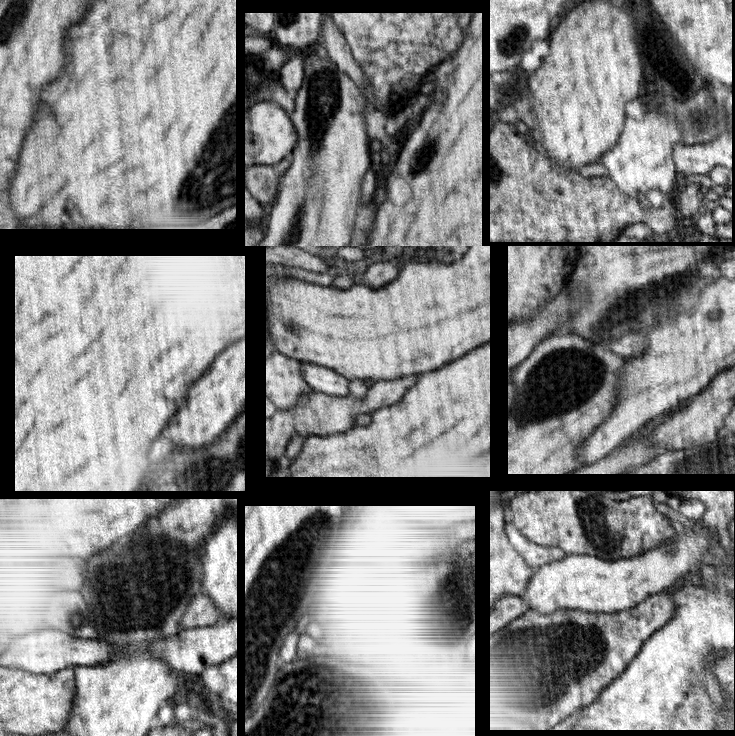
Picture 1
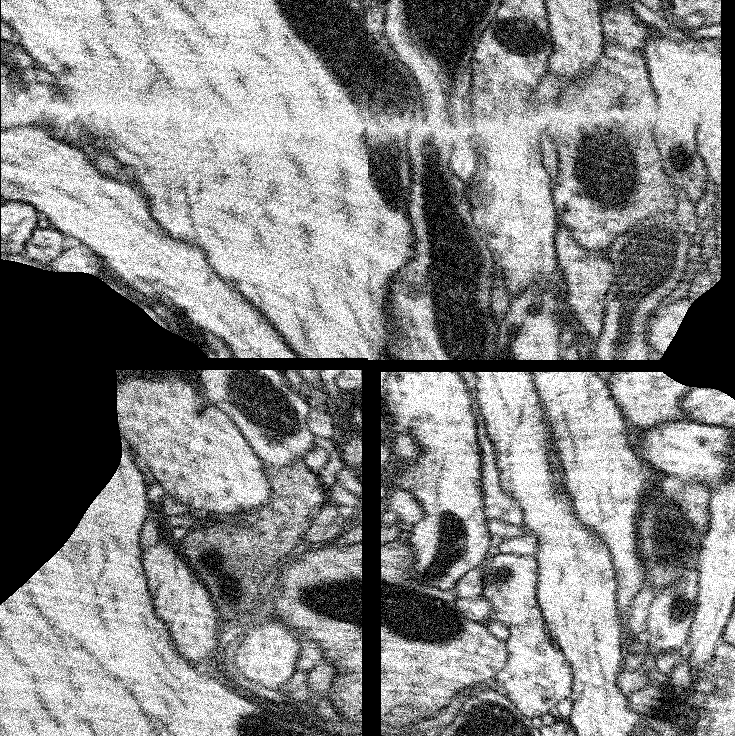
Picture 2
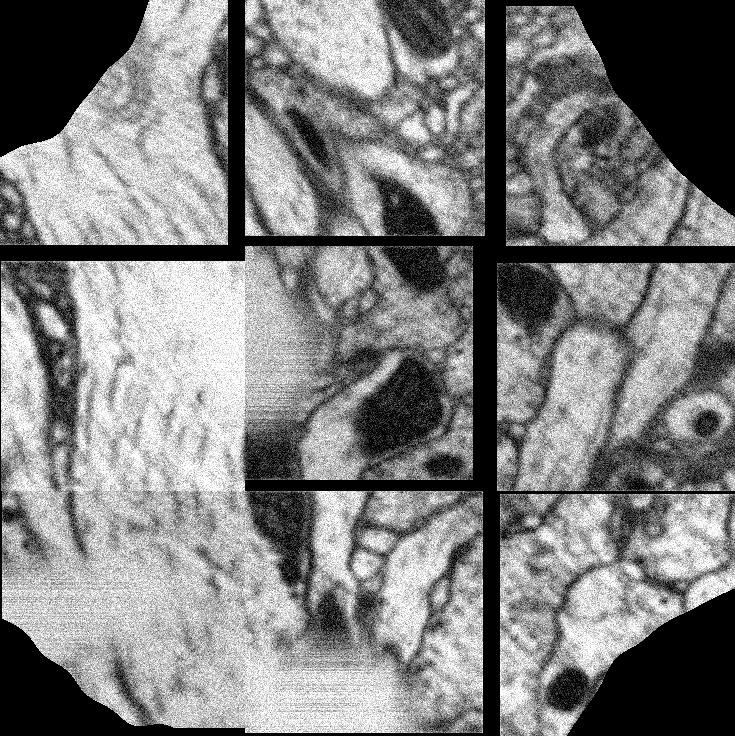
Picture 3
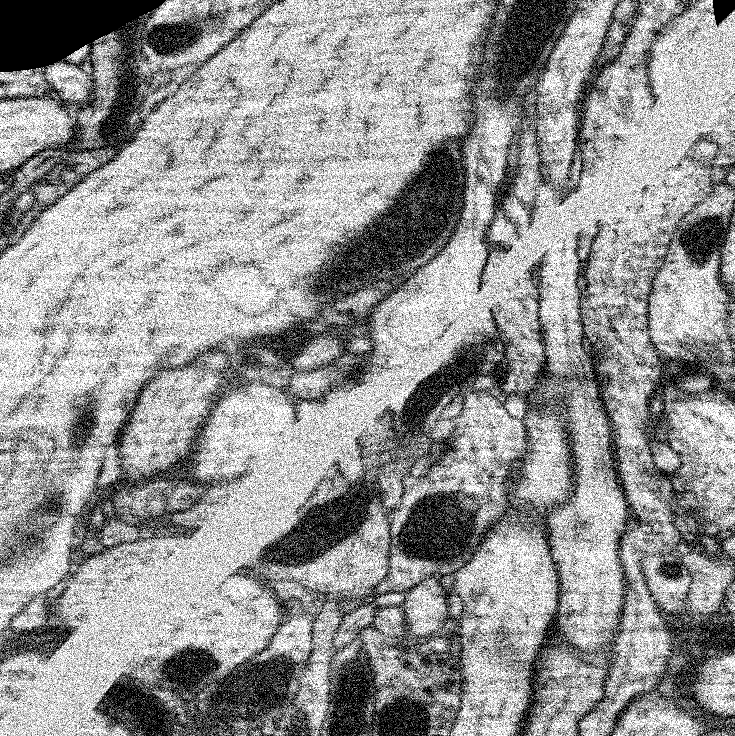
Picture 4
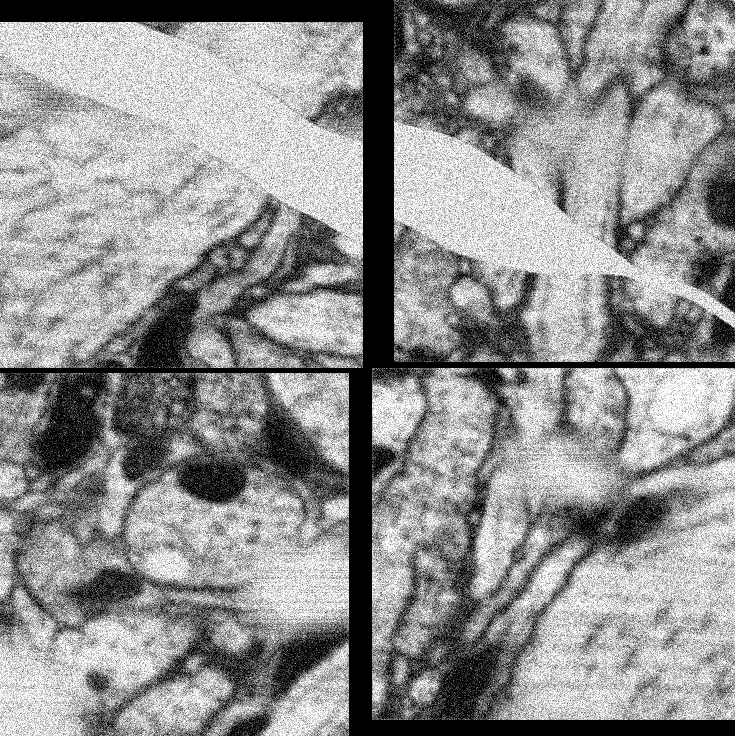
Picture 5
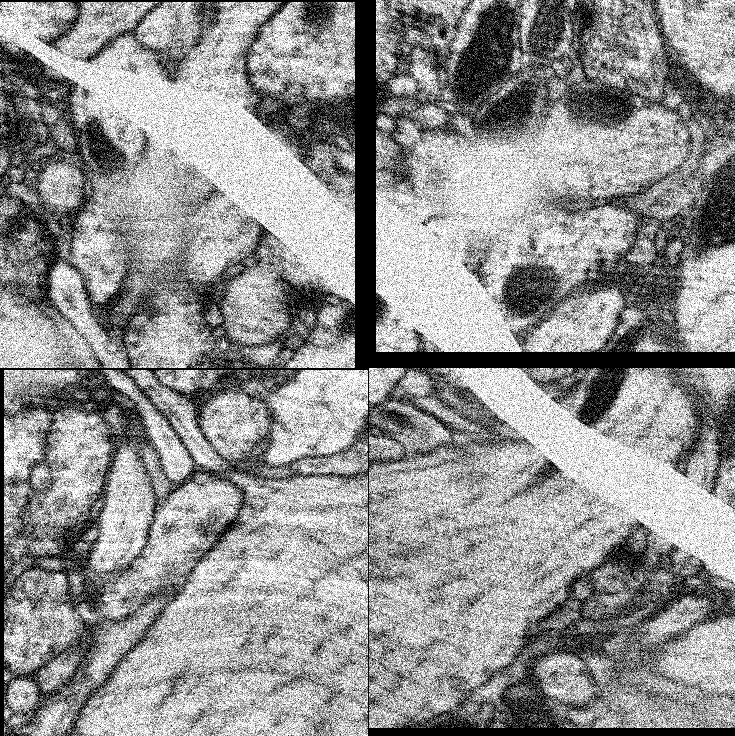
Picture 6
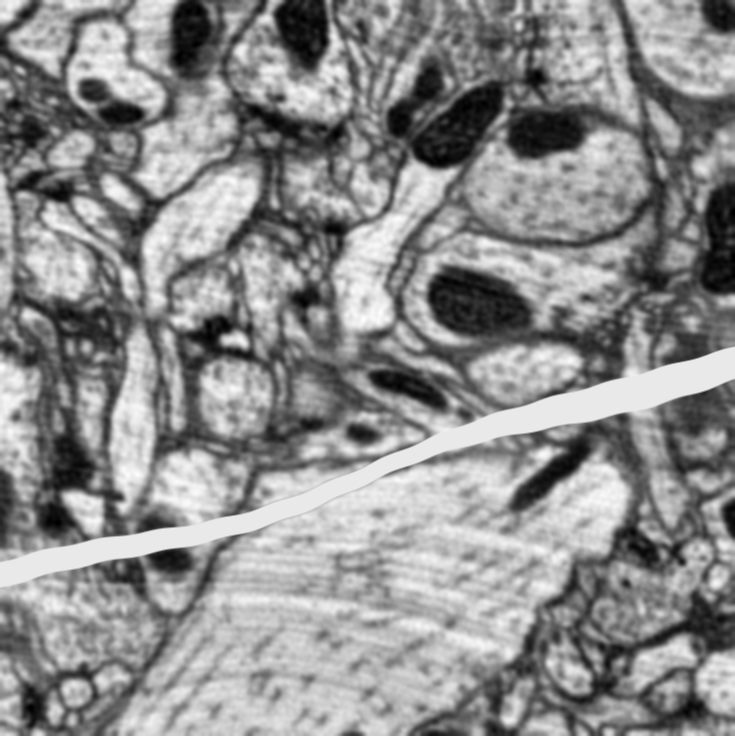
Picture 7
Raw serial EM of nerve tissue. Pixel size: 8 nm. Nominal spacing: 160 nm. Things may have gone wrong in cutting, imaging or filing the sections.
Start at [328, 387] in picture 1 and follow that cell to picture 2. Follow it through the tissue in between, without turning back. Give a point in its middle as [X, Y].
[469, 586]

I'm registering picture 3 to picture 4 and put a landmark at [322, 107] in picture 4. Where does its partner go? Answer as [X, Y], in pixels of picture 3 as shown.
[188, 550]

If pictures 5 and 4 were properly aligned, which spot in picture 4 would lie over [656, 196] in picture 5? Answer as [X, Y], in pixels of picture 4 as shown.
[507, 502]

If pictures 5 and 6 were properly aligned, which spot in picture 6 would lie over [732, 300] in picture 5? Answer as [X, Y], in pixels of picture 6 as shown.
[333, 335]

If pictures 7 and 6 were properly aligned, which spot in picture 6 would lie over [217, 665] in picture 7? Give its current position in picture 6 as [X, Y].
[181, 666]

